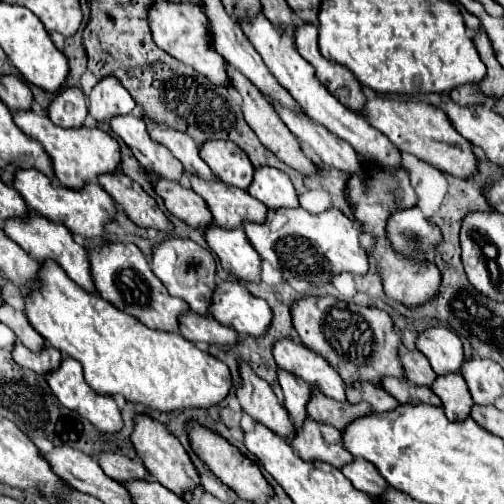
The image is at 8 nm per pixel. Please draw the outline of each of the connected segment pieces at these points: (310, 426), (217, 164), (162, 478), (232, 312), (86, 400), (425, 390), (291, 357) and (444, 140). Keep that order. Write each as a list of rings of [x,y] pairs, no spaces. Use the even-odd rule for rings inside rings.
[[[308,419],[308,423],[304,423],[304,431],[296,429],[296,433],[292,447],[304,461],[324,461],[336,469],[354,461],[354,455],[342,443],[342,433],[330,425]]]
[[[228,141],[204,143],[204,147],[200,149],[200,157],[226,185],[238,189],[250,187],[254,177],[254,165],[250,163],[248,155],[244,155],[244,151],[240,151],[240,147],[236,147],[234,143]]]
[[[146,415],[136,417],[136,427],[134,427],[134,433],[132,433],[132,443],[136,447],[136,453],[142,457],[148,473],[158,483],[162,483],[166,489],[174,491],[176,495],[184,495],[184,493],[192,491],[194,487],[202,485],[200,483],[200,473],[194,467],[190,455],[180,445],[180,441],[172,433],[168,433],[168,429],[162,423],[158,423],[158,421],[154,421],[154,419],[146,417]]]
[[[222,281],[212,297],[212,317],[240,335],[262,337],[272,323],[272,309],[264,299],[252,297],[242,283]]]
[[[66,357],[66,359],[62,359],[60,365],[62,367],[58,367],[56,373],[46,375],[46,381],[48,381],[52,393],[58,397],[58,401],[64,407],[68,407],[70,411],[76,411],[84,419],[88,419],[100,433],[104,433],[104,435],[106,433],[118,433],[124,427],[124,421],[122,421],[122,413],[120,413],[116,401],[108,399],[108,395],[96,395],[96,391],[92,391],[88,387],[88,383],[84,381],[84,375],[82,375],[82,367],[80,367],[80,363],[76,363],[76,359]]]
[[[382,379],[382,387],[396,397],[402,405],[418,405],[418,403],[428,403],[434,407],[442,407],[440,397],[430,389],[430,387],[416,387],[408,383],[406,379]]]
[[[280,339],[274,345],[274,359],[278,367],[304,379],[326,397],[346,403],[346,387],[340,375],[322,357],[300,345],[296,339]]]
[[[378,97],[366,103],[364,117],[368,119],[368,123],[372,123],[372,127],[382,131],[400,151],[416,155],[442,173],[454,175],[458,179],[470,179],[478,173],[478,157],[474,155],[474,145],[464,139],[454,129],[448,115],[434,105],[428,105],[424,101]]]

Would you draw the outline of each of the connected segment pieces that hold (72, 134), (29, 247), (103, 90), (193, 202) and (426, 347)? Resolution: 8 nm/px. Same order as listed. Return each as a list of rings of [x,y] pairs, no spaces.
[[[20,111],[14,113],[14,123],[32,139],[36,139],[48,155],[52,155],[54,167],[56,167],[56,179],[70,189],[82,189],[88,183],[98,181],[104,173],[118,173],[122,165],[120,145],[114,137],[104,133],[98,127],[80,127],[80,129],[62,129],[54,125],[48,117],[36,115],[32,111]]]
[[[32,211],[32,217],[28,219],[28,223],[6,223],[4,227],[6,235],[16,241],[32,259],[36,259],[38,263],[44,263],[44,261],[54,261],[58,263],[74,283],[78,283],[84,291],[88,293],[94,293],[98,295],[96,291],[96,285],[94,285],[94,277],[92,277],[92,271],[90,271],[90,259],[88,259],[88,251],[78,245],[74,239],[72,239],[72,233],[64,227],[64,225],[58,225],[58,223],[52,223],[48,219],[44,219],[42,215],[38,215],[36,211]]]
[[[116,77],[100,79],[88,95],[88,113],[98,123],[110,123],[112,117],[128,115],[136,107],[132,95],[120,85]]]
[[[152,179],[158,195],[164,199],[166,209],[182,219],[192,229],[206,229],[212,223],[212,213],[206,201],[186,185],[180,183],[166,183],[166,179]]]
[[[432,327],[416,339],[420,353],[428,357],[438,375],[460,373],[466,357],[458,335],[446,327]]]

